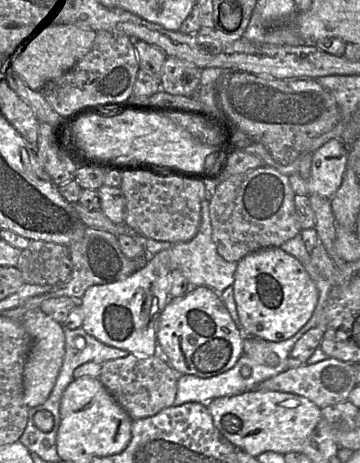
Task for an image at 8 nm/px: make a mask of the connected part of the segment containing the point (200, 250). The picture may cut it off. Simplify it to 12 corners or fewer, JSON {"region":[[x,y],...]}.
{"region":[[209,200],[201,203],[195,237],[174,244],[170,269],[192,288],[221,294],[238,263],[225,261],[213,241]]}

